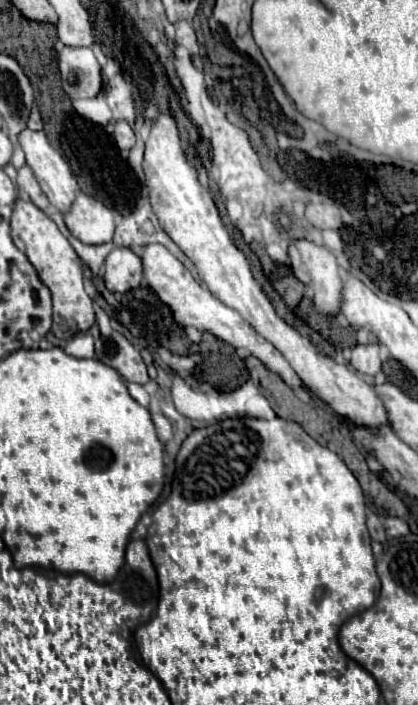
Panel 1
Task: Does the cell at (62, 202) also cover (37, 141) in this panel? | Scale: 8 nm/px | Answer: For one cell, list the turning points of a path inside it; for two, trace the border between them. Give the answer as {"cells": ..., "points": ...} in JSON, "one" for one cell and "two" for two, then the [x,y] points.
{"cells":"one","points":[[50,172]]}

